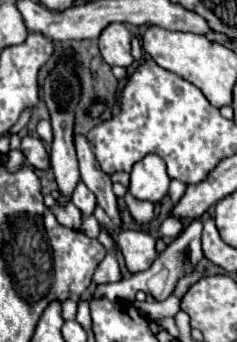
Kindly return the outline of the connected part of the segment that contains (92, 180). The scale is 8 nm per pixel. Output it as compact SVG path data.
M76 134L74 136L74 144L76 144L76 152L78 152L82 182L94 192L94 196L98 200L98 206L104 208L104 212L110 216L112 224L116 228L122 228L118 202L116 202L114 192L112 192L110 176L100 170L100 164L96 162L96 156L94 156L94 152L92 152L92 148L90 148L90 144L88 144L88 140L84 136Z

